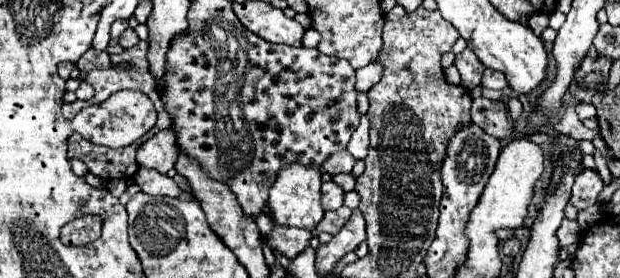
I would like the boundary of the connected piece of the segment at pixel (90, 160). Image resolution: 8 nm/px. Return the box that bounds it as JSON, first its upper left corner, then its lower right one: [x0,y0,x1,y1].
[68,132,138,180]

